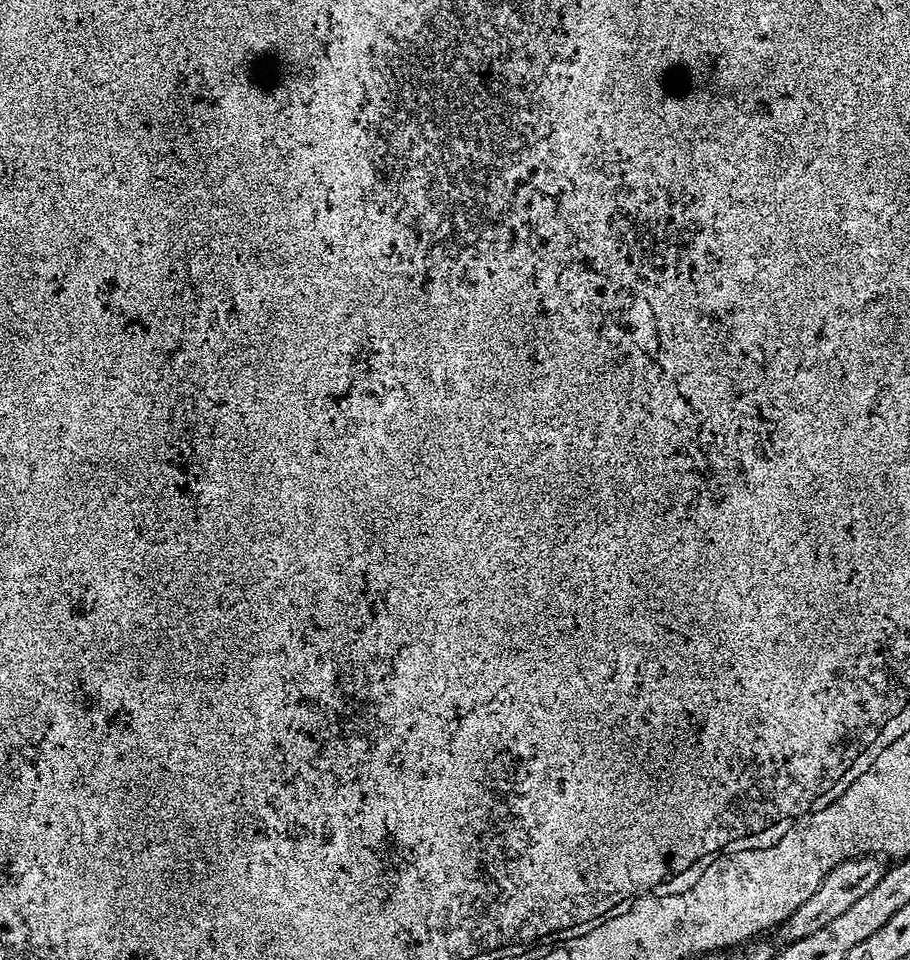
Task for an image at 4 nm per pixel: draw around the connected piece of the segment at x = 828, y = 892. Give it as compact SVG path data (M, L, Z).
M876 854L849 856L848 859L838 862L838 866L834 866L826 874L826 878L822 878L818 890L814 890L814 894L808 898L808 901L798 906L798 910L794 910L794 914L787 916L778 926L781 941L784 944L793 944L802 938L810 938L810 934L818 934L822 926L827 926L829 922L834 922L834 918L846 914L846 910L850 910L854 902L859 902L865 894L874 890L874 886L882 882L885 871L885 861Z

